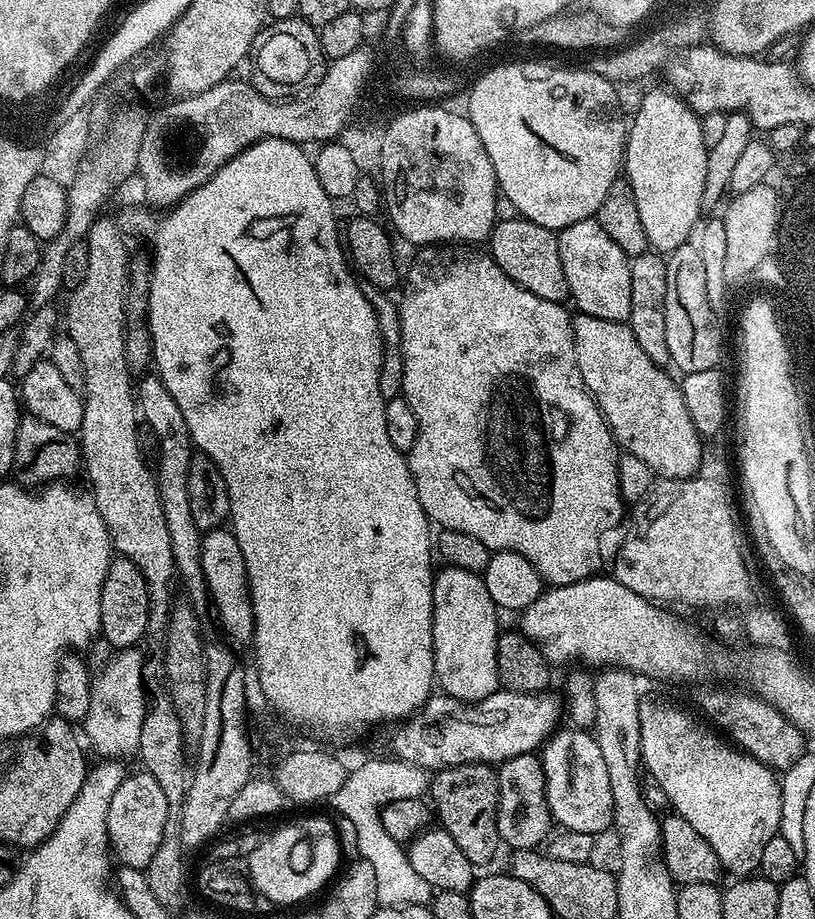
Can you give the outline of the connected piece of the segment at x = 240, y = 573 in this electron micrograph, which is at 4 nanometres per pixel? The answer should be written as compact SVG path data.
M227 527L216 528L200 537L200 557L202 574L208 583L211 603L216 604L216 616L228 635L227 643L233 649L251 645L252 642L252 603L248 597L248 575L242 550L238 550L236 535Z

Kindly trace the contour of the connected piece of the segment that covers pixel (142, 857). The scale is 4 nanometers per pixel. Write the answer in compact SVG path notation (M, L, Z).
M143 770L137 772L127 775L110 800L107 834L109 849L123 867L144 870L147 869L151 858L154 858L154 853L164 837L168 821L168 803L162 788L153 776Z

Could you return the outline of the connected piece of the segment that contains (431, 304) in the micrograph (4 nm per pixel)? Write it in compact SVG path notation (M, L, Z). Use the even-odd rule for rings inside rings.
M445 242L435 246L424 246L419 249L420 252L412 260L412 265L408 268L408 277L403 277L402 288L404 284L404 297L399 297L398 307L400 310L400 325L402 326L402 350L404 351L404 386L402 395L404 401L414 410L414 418L418 418L418 442L406 453L408 469L414 478L414 486L418 490L418 502L422 502L422 510L428 515L429 521L433 525L441 524L439 527L444 530L458 530L470 534L470 538L478 538L488 549L497 552L517 552L538 570L541 580L552 586L562 584L573 584L579 580L586 580L589 576L597 571L600 564L600 532L607 528L612 528L624 516L625 501L620 499L620 487L618 486L618 462L621 453L618 451L618 445L612 436L612 431L608 428L608 423L604 421L604 415L600 413L600 407L596 405L592 398L592 393L585 390L578 383L578 373L576 370L576 347L574 346L574 334L572 333L572 316L570 312L564 309L563 303L555 300L547 300L530 290L514 283L506 273L501 270L492 260L487 251L481 250L476 246L457 246L452 242Z

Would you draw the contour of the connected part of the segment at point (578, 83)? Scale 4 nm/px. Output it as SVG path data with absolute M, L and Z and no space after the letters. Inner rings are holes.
M531 62L528 66L500 68L500 72L492 72L489 76L481 73L474 84L476 89L474 94L470 94L474 130L478 130L478 138L482 138L486 154L490 154L499 195L510 198L510 202L514 202L517 213L523 219L553 230L565 228L574 222L593 219L598 206L602 206L610 186L614 186L614 182L621 175L624 163L624 143L628 140L629 125L626 123L626 116L624 120L623 110L620 109L620 96L616 93L619 92L617 85L611 84L606 78L599 77L592 71L577 72L574 69L573 72L548 72L548 62Z

